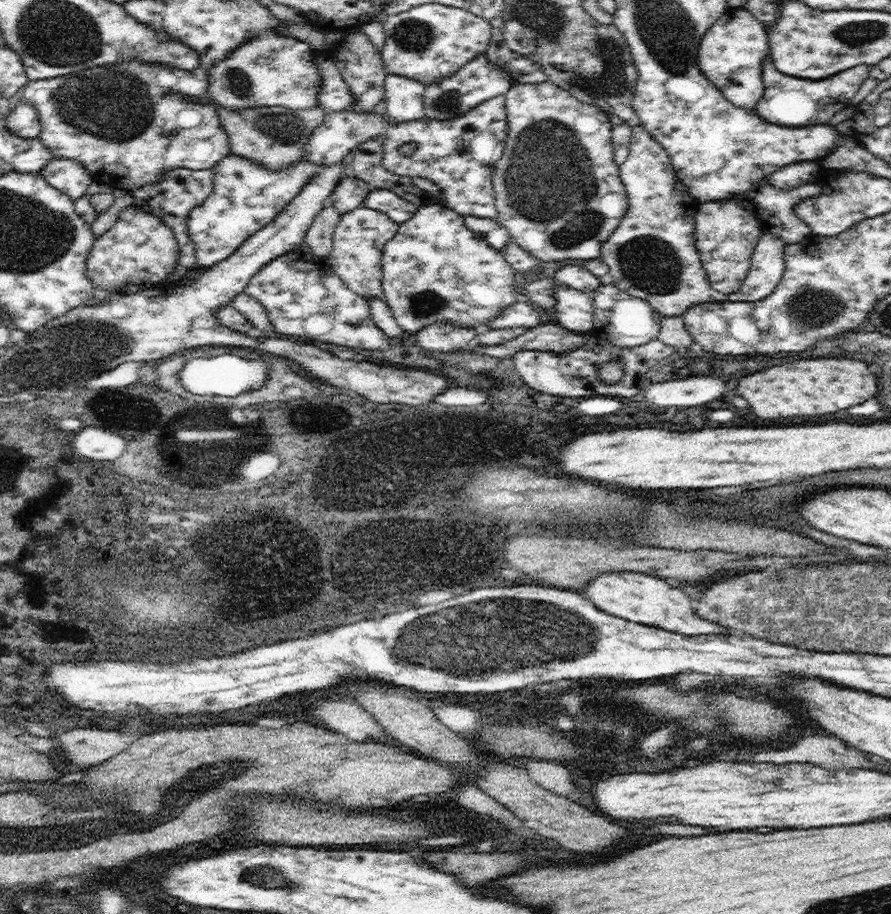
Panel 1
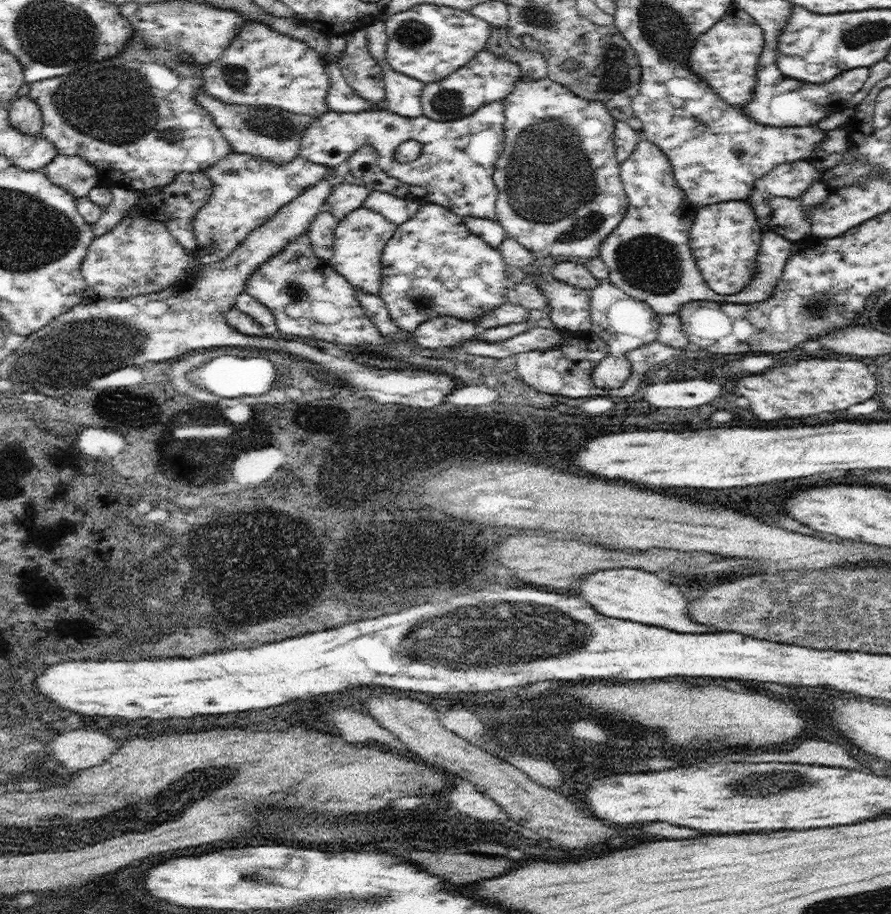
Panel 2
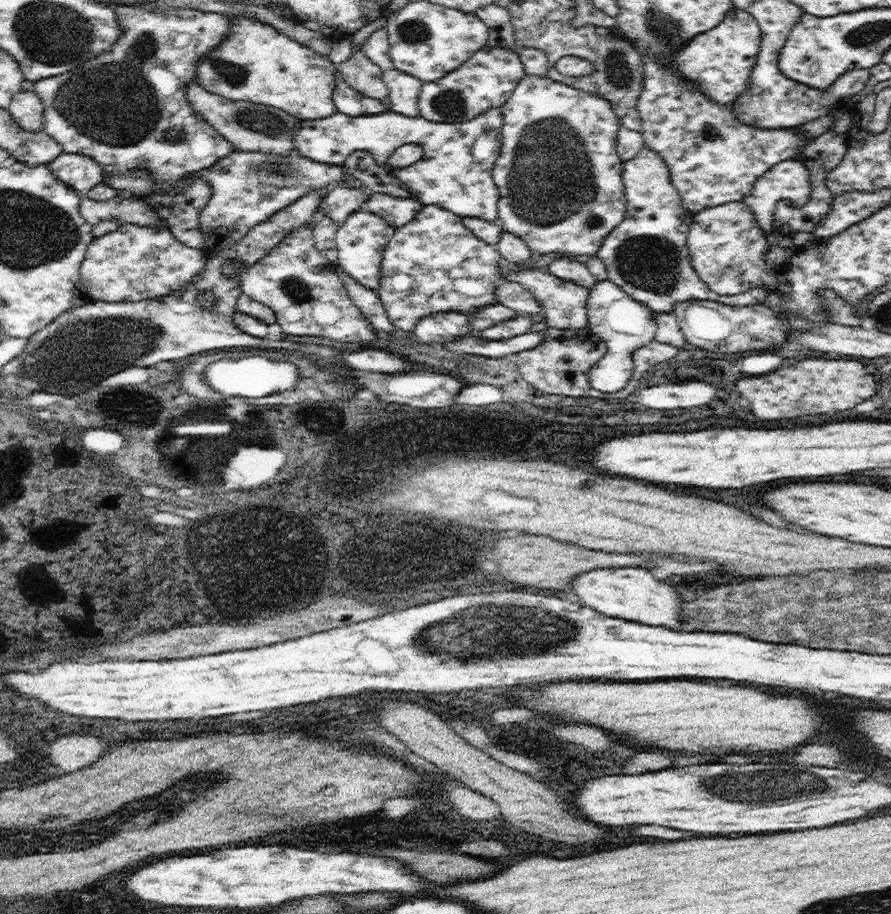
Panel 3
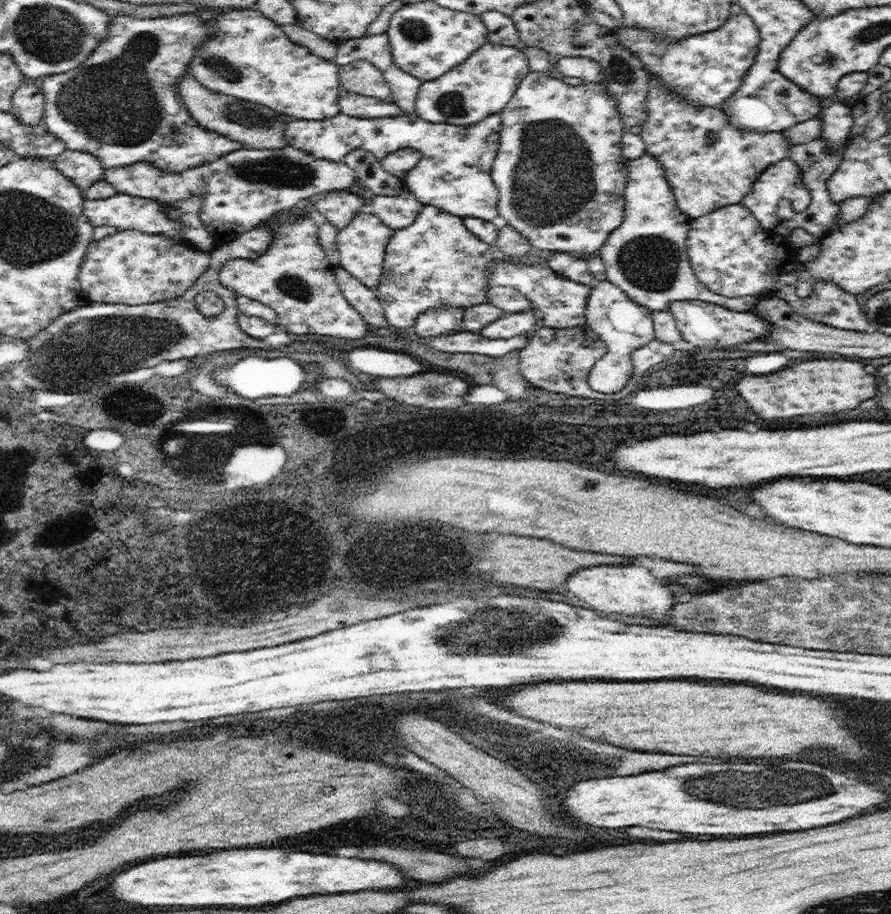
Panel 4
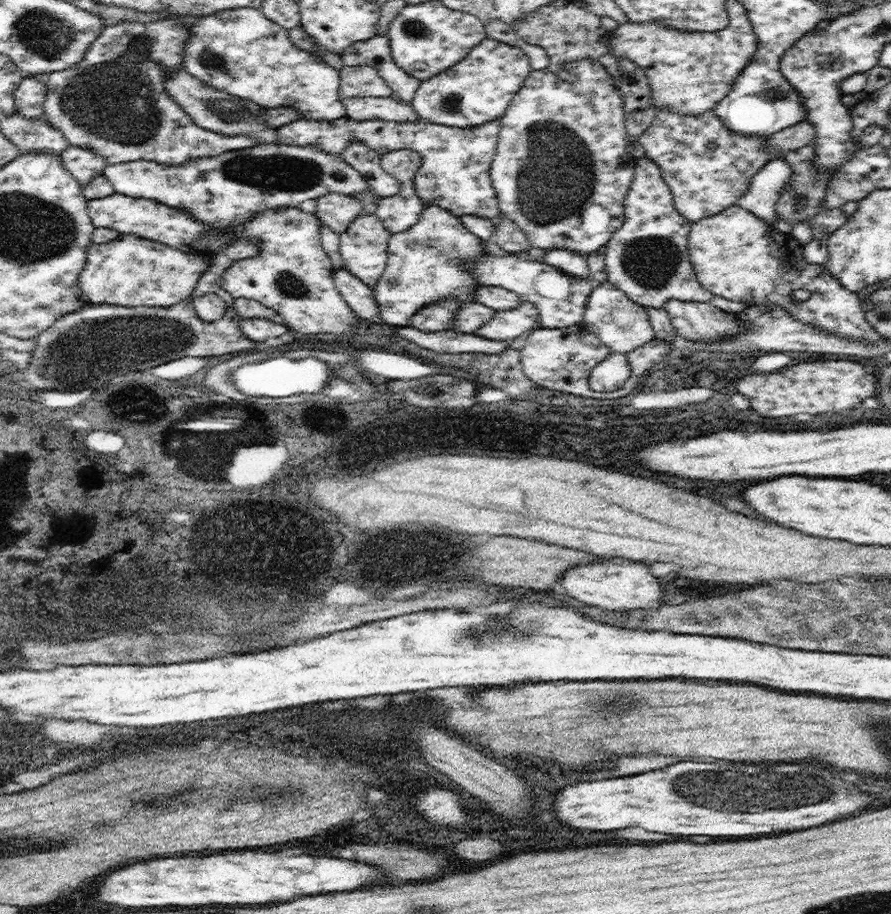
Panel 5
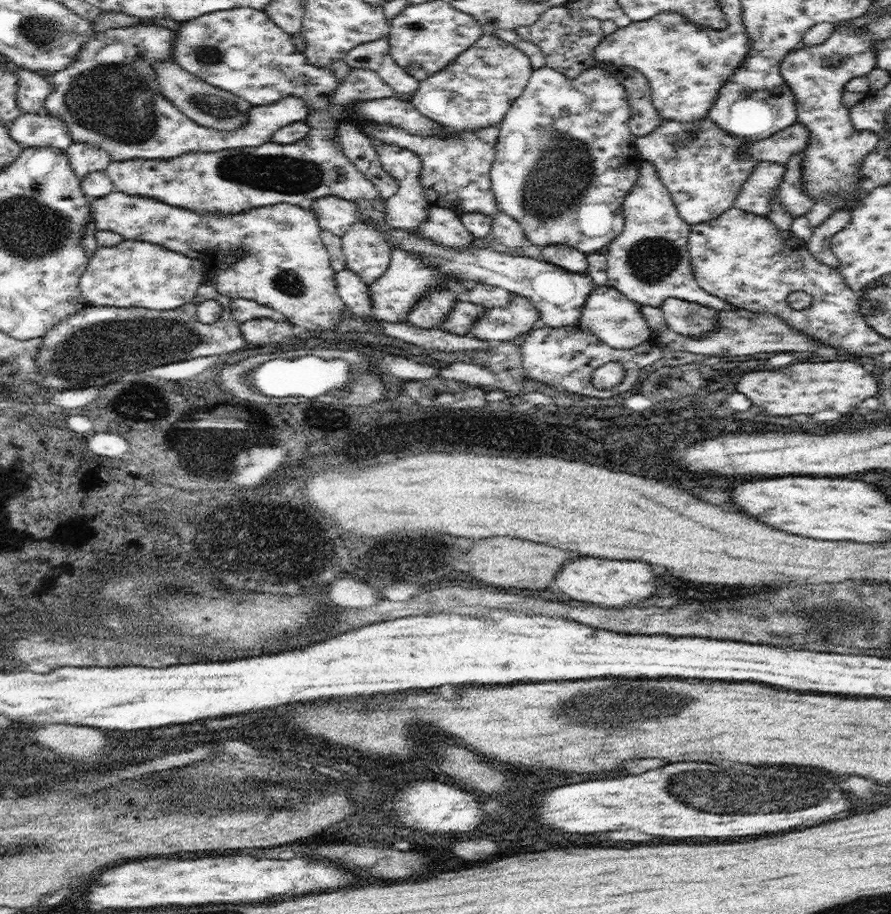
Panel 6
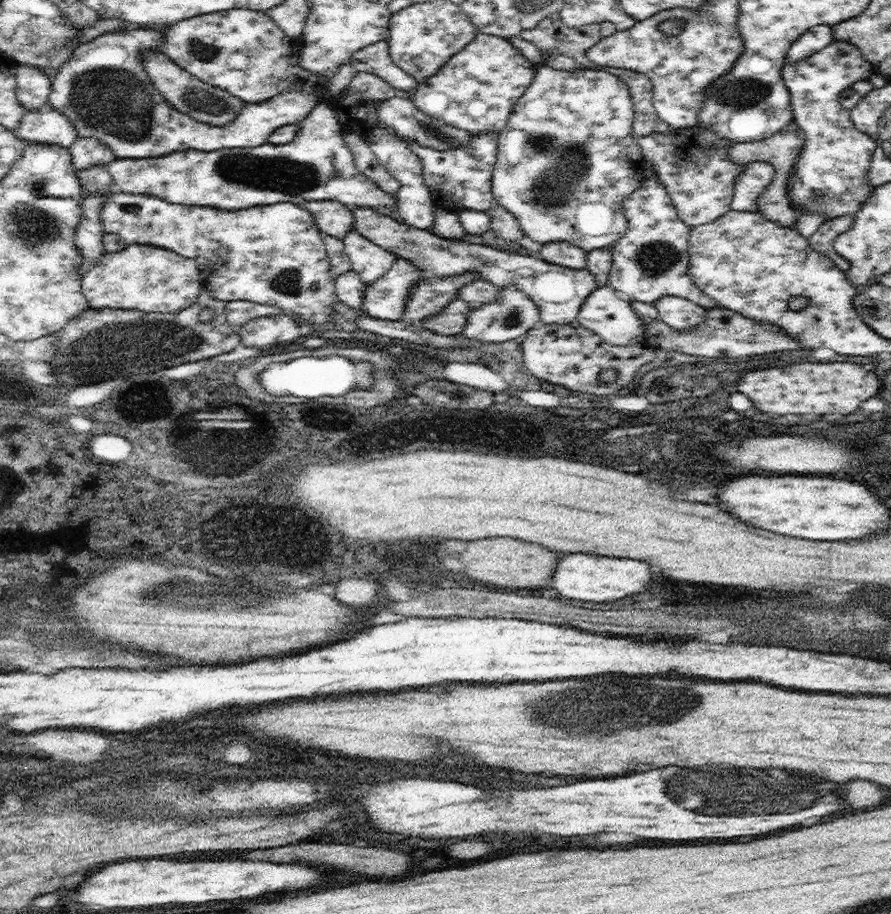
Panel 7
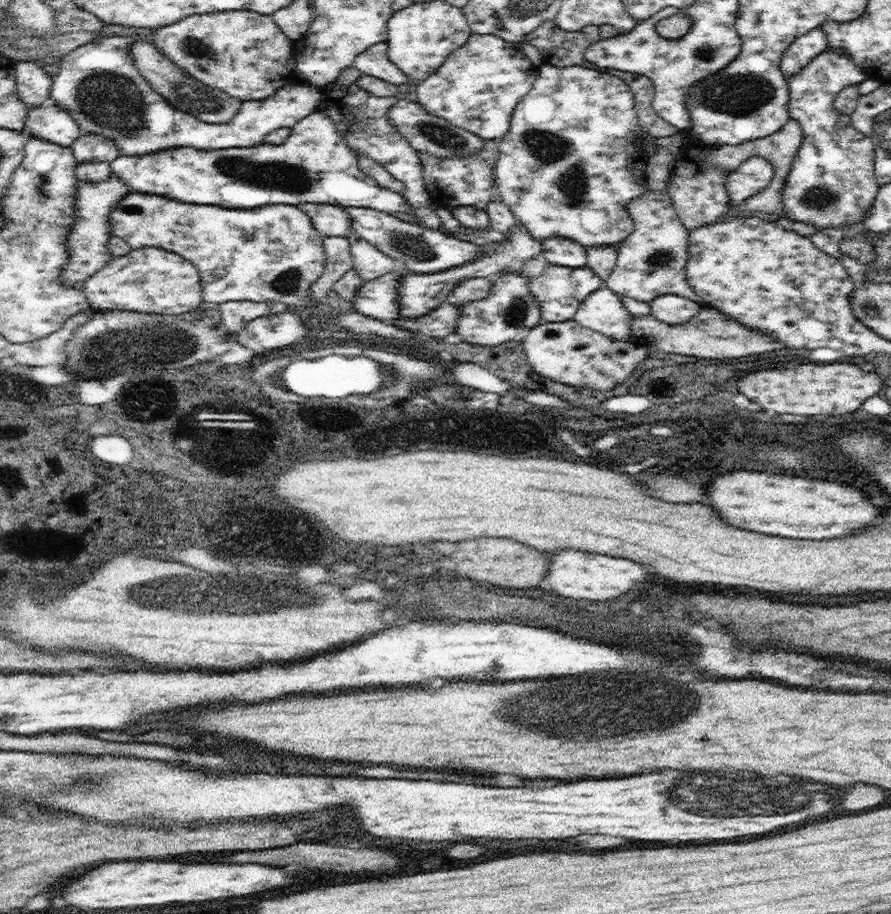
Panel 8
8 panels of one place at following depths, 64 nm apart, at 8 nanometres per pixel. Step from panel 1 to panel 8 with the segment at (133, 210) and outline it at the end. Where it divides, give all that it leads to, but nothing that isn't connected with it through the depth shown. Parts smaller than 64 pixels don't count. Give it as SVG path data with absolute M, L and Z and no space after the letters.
M157 247L131 249L126 256L113 256L104 268L86 280L82 291L93 310L127 310L155 315L180 315L192 312L203 301L198 269L179 254Z

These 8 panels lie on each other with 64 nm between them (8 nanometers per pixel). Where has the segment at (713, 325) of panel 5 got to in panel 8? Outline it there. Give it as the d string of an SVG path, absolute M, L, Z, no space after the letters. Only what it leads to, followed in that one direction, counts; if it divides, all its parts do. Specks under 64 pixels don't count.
M665 294L650 301L651 314L660 322L669 325L687 323L697 316L701 305L685 296Z

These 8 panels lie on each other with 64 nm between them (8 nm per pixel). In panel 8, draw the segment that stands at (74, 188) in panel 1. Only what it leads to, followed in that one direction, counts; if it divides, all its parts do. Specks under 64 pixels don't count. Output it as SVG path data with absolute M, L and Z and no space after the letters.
M81 134L70 147L78 163L110 162L121 155L113 140L96 135Z

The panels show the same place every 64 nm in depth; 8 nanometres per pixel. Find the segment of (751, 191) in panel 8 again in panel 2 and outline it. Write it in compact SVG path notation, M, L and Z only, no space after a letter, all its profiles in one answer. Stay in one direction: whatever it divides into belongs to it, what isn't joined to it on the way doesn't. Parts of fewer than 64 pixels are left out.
M802 159L779 164L761 179L756 179L747 201L755 210L761 228L771 219L771 206L767 201L769 196L798 198L815 180L822 179L822 174L810 159Z

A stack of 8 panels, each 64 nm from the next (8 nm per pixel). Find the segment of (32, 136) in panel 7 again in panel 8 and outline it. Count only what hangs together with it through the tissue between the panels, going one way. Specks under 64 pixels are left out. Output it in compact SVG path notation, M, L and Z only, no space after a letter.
M50 102L30 109L21 131L28 137L38 137L63 147L70 147L82 134L76 119L64 108Z

